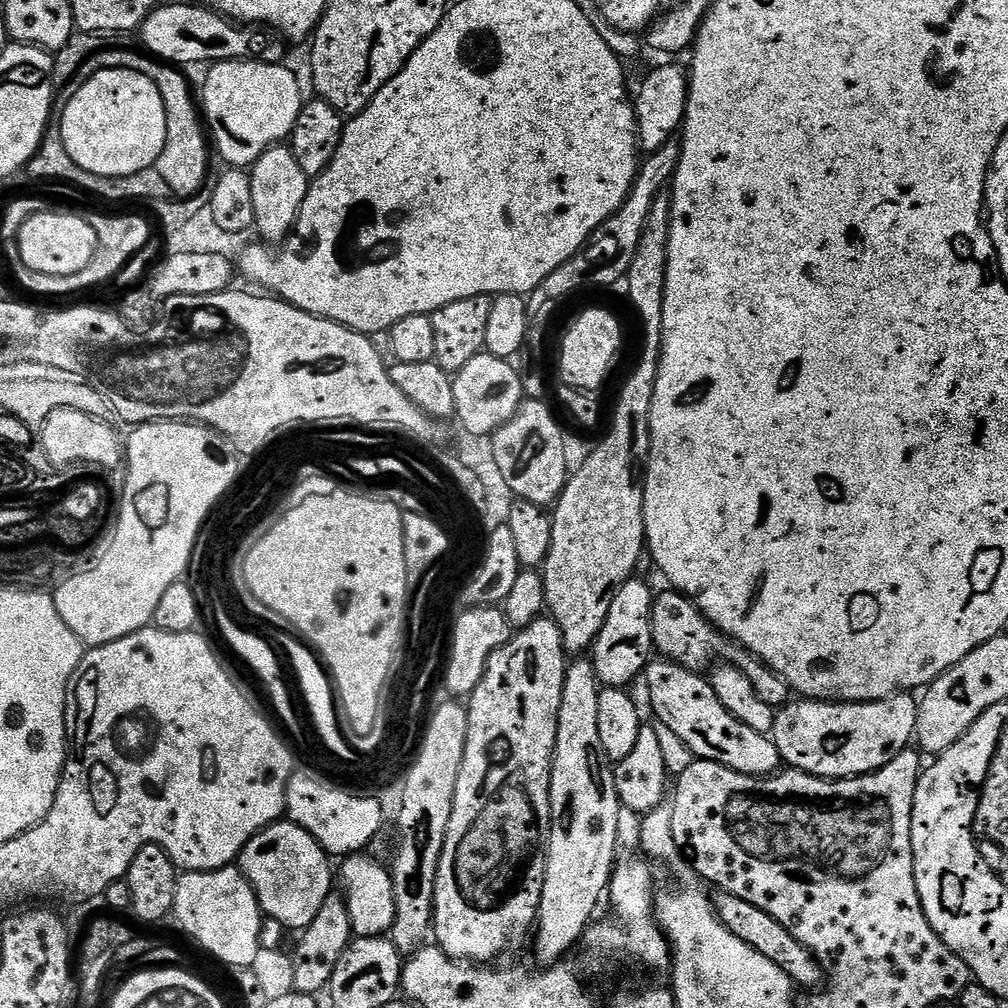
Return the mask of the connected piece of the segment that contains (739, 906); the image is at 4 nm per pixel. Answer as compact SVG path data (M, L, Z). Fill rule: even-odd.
M717 891L715 895L712 901L716 917L722 922L722 926L726 926L726 930L730 930L730 934L734 934L739 940L746 942L746 946L754 946L754 950L758 950L758 954L770 958L770 962L774 962L774 966L786 970L786 974L797 989L816 990L821 987L822 969L816 956L810 954L810 950L806 950L806 946L802 946L802 942L798 942L798 938L794 938L794 934L790 934L790 930L786 930L786 926L782 926L782 922L770 918L770 914L766 914L766 910L758 910L758 906L753 906L742 898L734 898L734 894Z

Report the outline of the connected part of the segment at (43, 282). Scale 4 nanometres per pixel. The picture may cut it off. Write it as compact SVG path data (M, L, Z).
M16 200L4 212L4 256L8 259L8 264L12 267L12 272L16 275L16 280L28 292L33 292L36 296L68 296L71 292L84 292L87 288L96 288L99 284L104 284L107 280L115 281L119 277L121 270L134 259L142 249L149 247L148 224L140 216L95 216L91 217L96 235L96 253L86 266L78 274L69 276L47 276L38 274L22 262L22 254L18 250L17 234L20 227L38 211L41 211L42 204L36 200Z

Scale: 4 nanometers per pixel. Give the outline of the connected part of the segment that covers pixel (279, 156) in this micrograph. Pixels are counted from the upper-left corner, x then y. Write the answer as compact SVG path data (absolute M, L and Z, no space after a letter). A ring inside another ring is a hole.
M277 146L266 150L250 169L254 197L254 232L261 241L276 246L287 240L296 224L302 202L310 187L310 178L302 174L302 166L294 159L291 147Z

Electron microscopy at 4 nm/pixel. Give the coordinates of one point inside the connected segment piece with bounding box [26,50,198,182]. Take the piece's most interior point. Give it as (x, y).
(176, 93)

